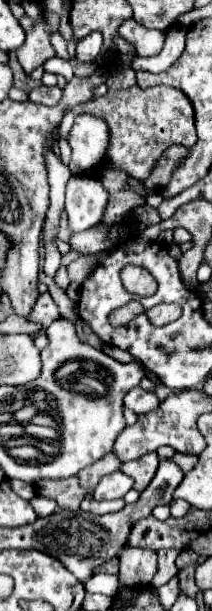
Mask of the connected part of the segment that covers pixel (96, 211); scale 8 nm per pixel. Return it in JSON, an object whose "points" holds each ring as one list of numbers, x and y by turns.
{"points":[[72,175,66,187,66,213,72,231,84,231,100,223,108,193,100,179]]}

